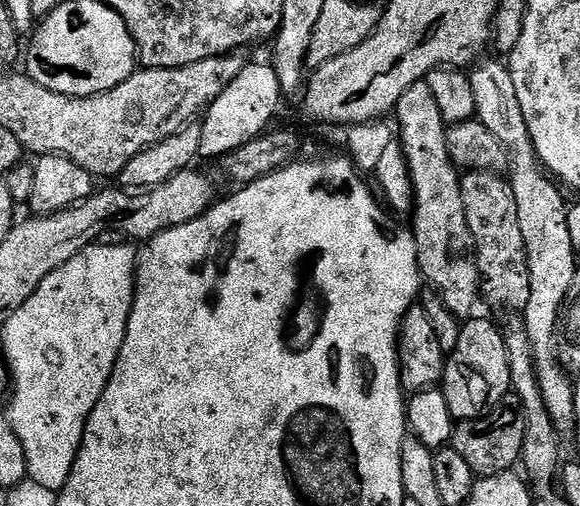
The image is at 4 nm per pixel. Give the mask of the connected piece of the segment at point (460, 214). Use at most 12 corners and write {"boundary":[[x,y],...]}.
{"boundary":[[426,80],[400,95],[425,284],[456,318],[480,305],[448,126]]}

